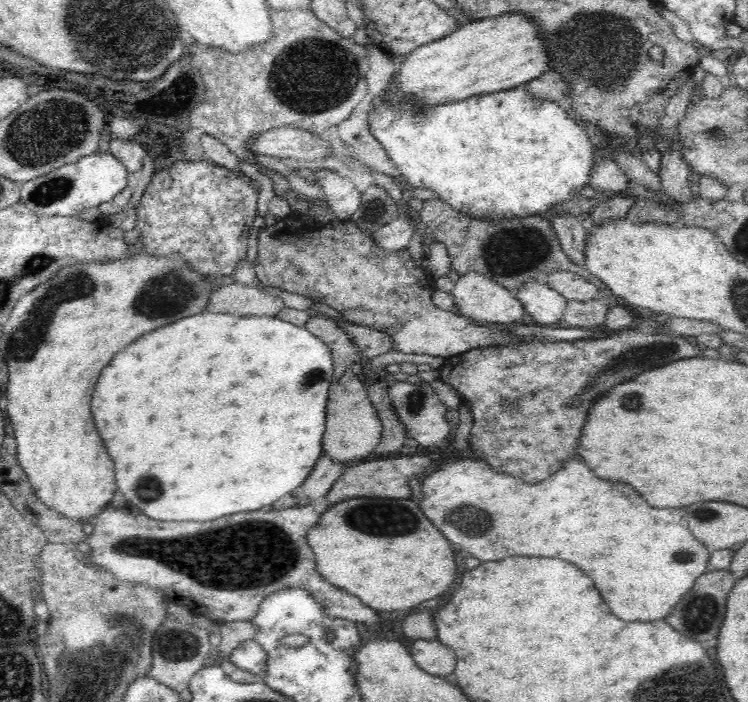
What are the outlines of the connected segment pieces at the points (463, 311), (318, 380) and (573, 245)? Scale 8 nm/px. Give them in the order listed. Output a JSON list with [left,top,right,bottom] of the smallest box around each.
[[451,271,526,325],[92,311,334,520],[552,214,587,264]]

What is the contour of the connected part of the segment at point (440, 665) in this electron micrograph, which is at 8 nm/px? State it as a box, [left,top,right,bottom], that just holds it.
[410,640,456,676]

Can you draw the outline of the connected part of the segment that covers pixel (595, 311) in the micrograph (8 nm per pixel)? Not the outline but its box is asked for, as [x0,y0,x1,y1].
[556,296,609,328]

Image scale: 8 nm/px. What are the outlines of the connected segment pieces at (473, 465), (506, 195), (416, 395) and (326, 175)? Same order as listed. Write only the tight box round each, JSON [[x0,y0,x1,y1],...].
[[419,456,710,622],[368,83,595,219],[388,381,452,446],[314,168,362,218]]

